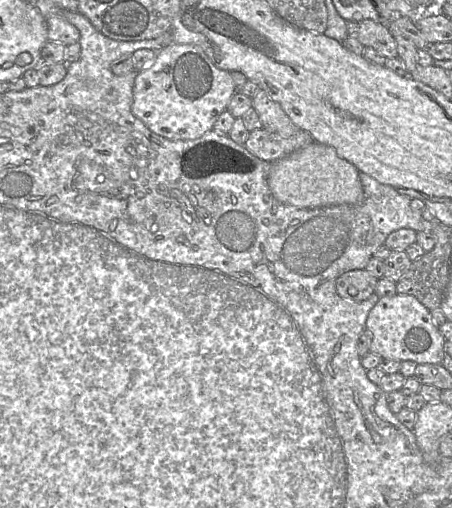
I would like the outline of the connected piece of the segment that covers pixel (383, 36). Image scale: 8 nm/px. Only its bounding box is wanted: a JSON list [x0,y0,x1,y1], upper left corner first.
[347,20,398,58]

